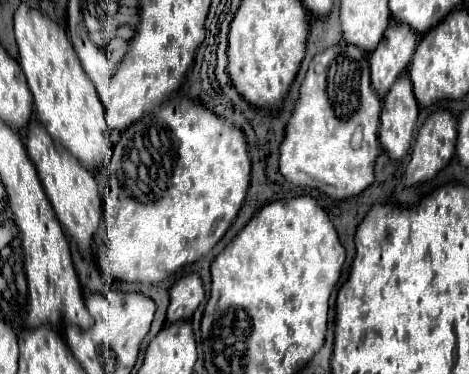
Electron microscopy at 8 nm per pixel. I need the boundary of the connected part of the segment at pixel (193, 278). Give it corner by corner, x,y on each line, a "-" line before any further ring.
190,273
182,279
178,279
170,287
170,305
166,321
174,323
180,319
190,319
196,307
204,299
204,283
198,273

